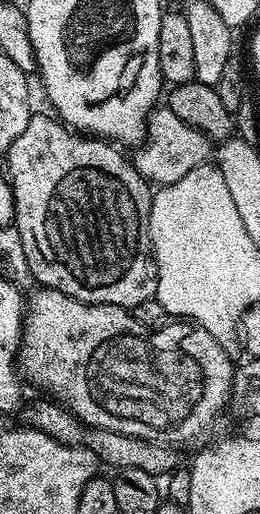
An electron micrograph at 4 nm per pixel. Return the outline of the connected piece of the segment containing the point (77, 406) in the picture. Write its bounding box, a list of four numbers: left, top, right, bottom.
[19,287,235,445]

